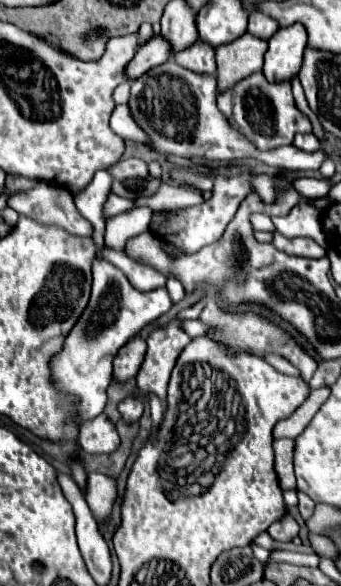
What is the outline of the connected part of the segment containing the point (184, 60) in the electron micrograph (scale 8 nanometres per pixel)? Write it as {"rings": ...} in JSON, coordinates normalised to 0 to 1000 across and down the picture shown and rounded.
{"rings":[[[572,70],[554,84],[513,94],[519,111],[566,121],[566,125],[630,125],[630,84],[595,70]]]}

